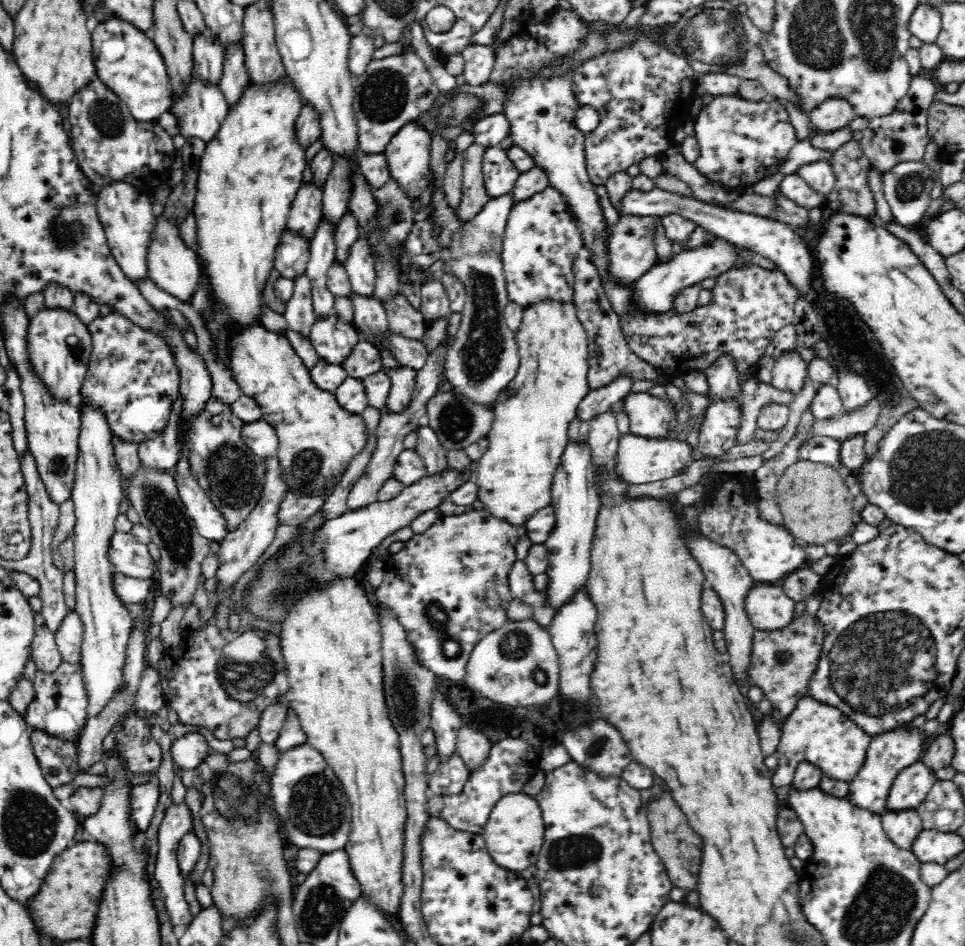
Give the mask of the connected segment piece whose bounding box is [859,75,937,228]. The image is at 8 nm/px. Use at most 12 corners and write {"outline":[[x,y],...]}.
{"outline":[[913,75],[895,111],[869,120],[859,141],[871,163],[878,226],[893,219],[882,177],[922,162],[932,81]]}

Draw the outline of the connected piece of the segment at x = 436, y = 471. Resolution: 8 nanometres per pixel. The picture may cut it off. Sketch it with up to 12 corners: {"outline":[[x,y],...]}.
{"outline":[[423,423],[416,431],[415,451],[426,476],[447,469],[446,449]]}

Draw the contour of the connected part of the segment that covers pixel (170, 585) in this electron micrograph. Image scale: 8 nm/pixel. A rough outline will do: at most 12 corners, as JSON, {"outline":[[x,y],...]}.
{"outline":[[137,470],[126,499],[158,544],[157,595],[192,606],[208,539],[166,471]]}

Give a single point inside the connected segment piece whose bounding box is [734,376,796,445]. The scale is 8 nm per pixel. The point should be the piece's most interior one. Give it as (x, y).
(754, 394)

